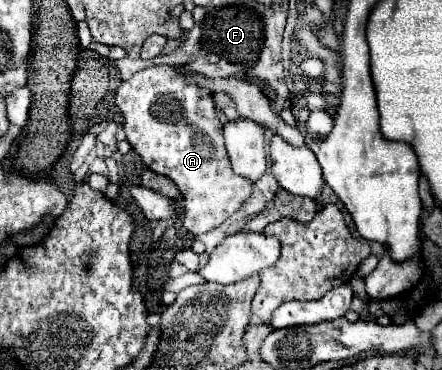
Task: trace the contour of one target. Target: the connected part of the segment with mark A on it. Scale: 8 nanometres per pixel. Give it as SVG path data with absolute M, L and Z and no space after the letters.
M151 66L137 74L133 74L127 82L123 82L117 90L115 104L125 116L125 138L131 148L141 156L143 164L161 174L171 178L185 200L185 216L183 226L191 234L205 234L219 224L223 224L233 212L241 208L241 204L249 198L253 184L241 176L237 176L229 164L227 150L223 144L223 124L213 104L211 92L205 88L197 88L197 84L185 80L185 76L177 74L171 66Z

